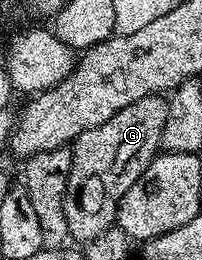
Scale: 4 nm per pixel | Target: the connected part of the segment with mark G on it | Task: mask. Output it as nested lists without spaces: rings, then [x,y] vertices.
[[[165,95],[145,96],[140,102],[132,102],[132,106],[124,106],[104,126],[96,130],[84,130],[72,145],[72,170],[68,174],[68,186],[64,194],[64,214],[68,218],[68,230],[76,241],[87,242],[104,234],[109,228],[115,227],[118,218],[118,207],[122,196],[132,190],[136,178],[148,170],[154,157],[159,155],[162,148],[162,131],[168,118],[170,105]]]

